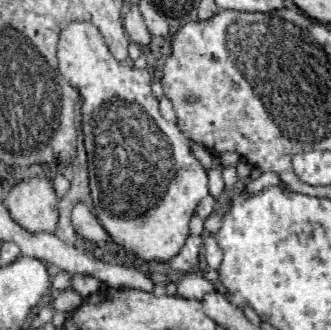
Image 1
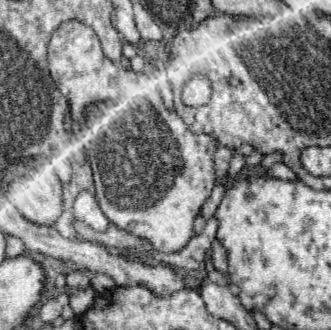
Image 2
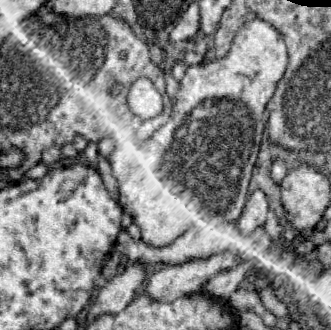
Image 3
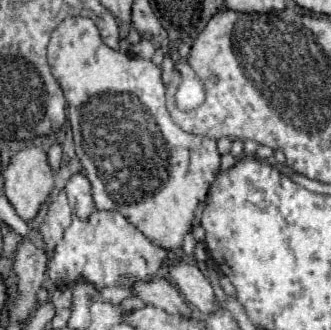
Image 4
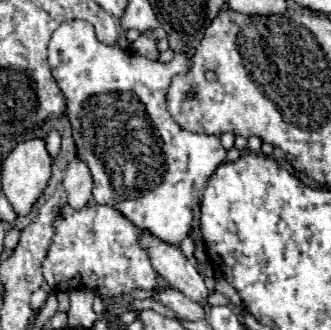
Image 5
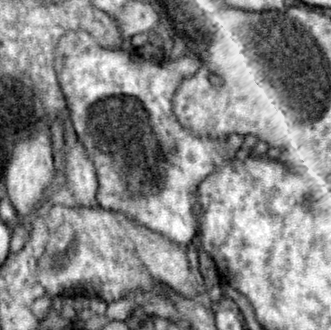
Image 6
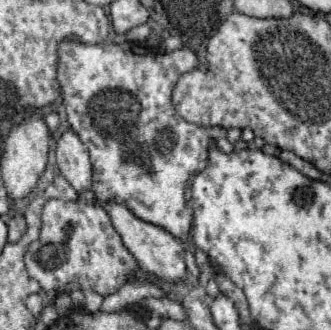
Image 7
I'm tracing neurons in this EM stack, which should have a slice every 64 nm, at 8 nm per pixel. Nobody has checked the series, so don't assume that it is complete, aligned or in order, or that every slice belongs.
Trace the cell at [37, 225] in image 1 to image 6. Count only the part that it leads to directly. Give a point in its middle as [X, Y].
[30, 172]

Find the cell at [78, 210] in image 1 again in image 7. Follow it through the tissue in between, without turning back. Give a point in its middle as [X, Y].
[75, 165]

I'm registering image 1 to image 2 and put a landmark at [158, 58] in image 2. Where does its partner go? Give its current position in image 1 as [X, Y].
[163, 53]

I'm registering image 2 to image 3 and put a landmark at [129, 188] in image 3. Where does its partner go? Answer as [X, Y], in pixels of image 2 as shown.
[201, 189]

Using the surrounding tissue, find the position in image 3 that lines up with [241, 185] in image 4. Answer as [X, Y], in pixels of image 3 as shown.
[84, 180]

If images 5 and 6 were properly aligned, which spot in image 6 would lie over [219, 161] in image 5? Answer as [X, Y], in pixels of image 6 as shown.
[223, 167]

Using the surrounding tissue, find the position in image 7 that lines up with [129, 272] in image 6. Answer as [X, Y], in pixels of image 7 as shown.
[125, 266]

